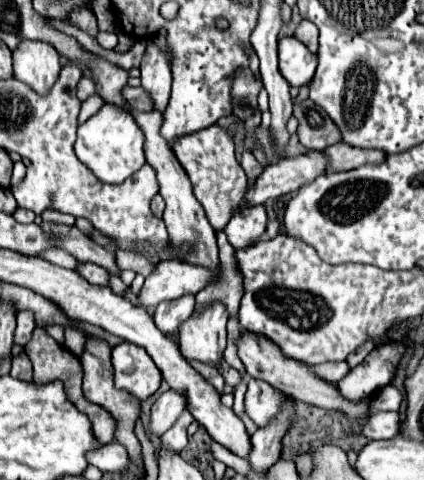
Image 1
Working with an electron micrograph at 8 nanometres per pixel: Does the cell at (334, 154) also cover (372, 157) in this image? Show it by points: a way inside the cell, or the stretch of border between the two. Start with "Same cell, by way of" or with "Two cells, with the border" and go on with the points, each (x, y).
Same cell, by way of (353, 161)

